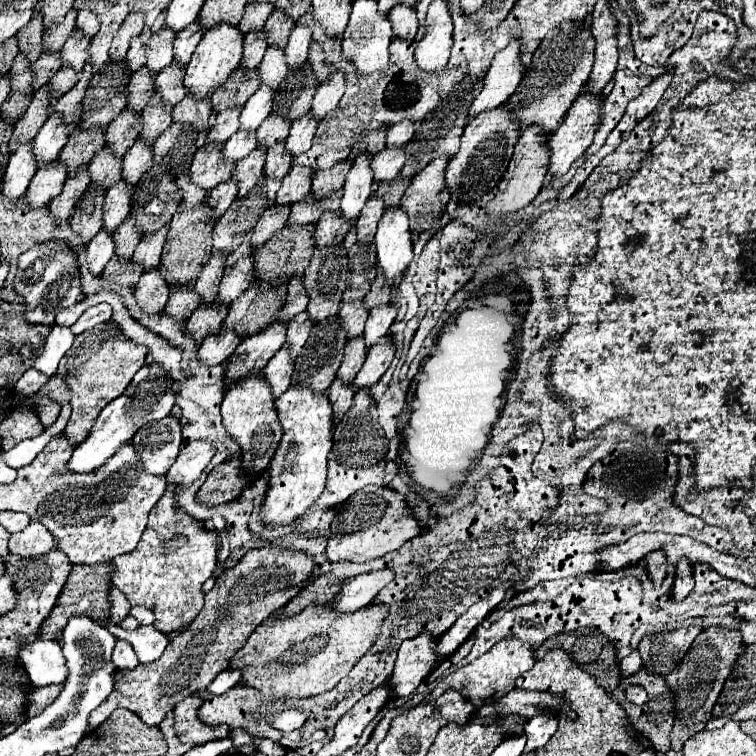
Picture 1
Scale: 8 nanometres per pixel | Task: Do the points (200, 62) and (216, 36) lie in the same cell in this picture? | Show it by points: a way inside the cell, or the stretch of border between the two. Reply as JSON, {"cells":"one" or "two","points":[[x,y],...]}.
{"cells":"one","points":[[207,49]]}

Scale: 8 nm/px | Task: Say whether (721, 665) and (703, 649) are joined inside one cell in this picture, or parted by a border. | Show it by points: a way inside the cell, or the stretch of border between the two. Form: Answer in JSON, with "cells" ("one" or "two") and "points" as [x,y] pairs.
{"cells":"one","points":[[710,661]]}

